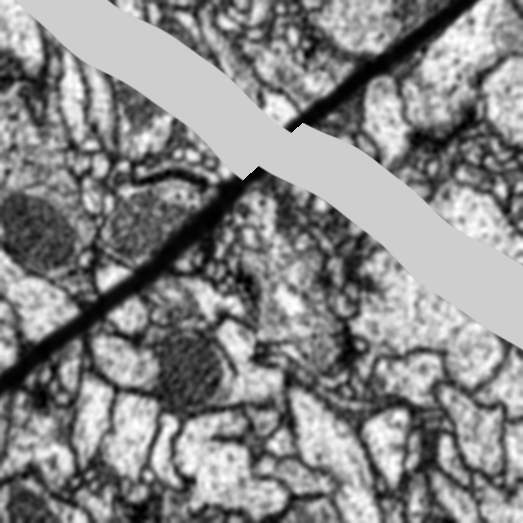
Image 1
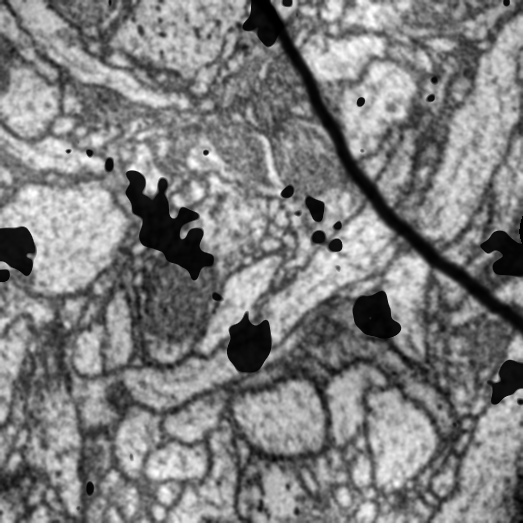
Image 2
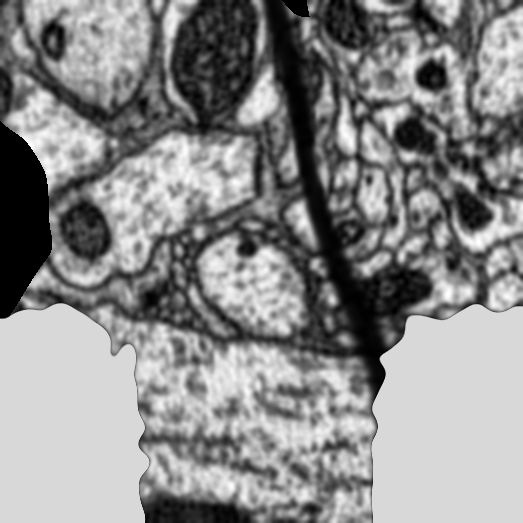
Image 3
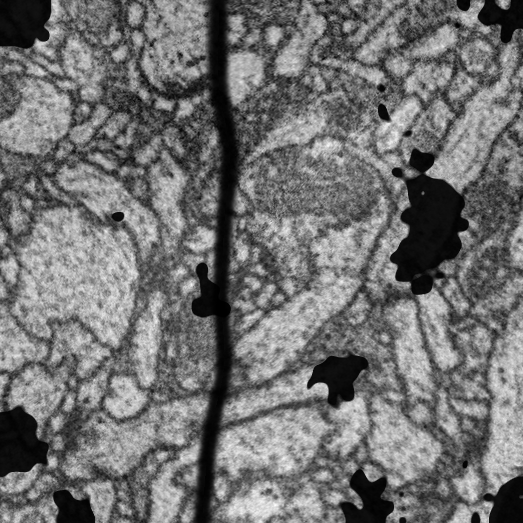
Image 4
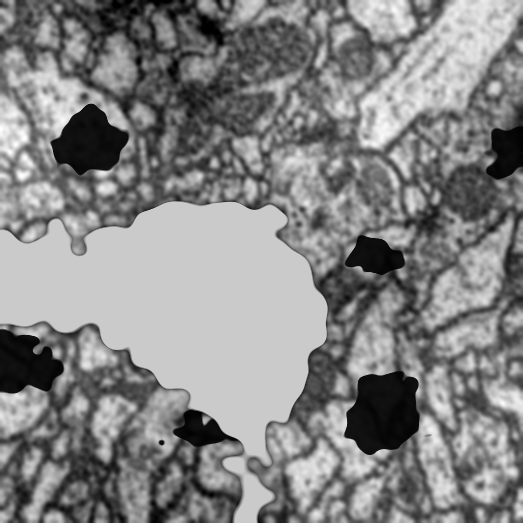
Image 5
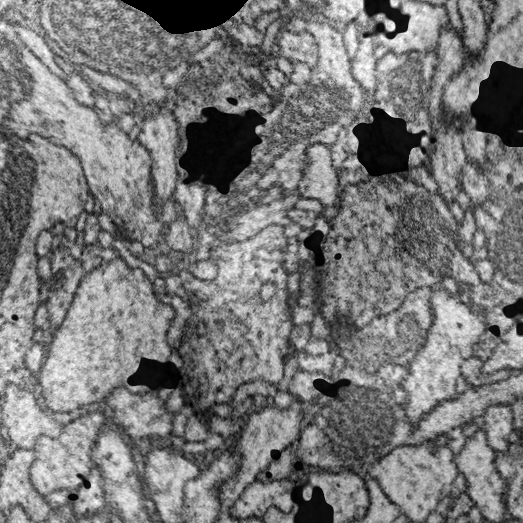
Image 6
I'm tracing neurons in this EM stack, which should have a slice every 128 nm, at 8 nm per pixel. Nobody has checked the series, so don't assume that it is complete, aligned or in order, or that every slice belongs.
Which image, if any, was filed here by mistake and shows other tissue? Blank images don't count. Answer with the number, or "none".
3

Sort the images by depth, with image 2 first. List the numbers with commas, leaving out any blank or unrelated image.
2, 4, 1, 6, 5

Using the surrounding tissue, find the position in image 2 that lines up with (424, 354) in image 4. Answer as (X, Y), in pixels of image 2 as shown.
(429, 345)

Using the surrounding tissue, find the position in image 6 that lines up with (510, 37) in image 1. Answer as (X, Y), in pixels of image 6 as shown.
(32, 117)

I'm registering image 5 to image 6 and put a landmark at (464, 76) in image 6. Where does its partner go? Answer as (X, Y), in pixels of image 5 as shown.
(420, 54)

